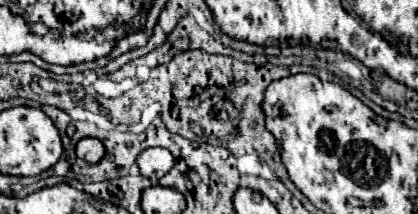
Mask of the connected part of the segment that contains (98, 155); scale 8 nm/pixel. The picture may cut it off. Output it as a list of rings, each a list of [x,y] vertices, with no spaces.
[[[97,138],[79,140],[75,150],[77,150],[77,156],[83,158],[85,162],[89,162],[89,164],[97,164],[105,156],[105,146]]]

